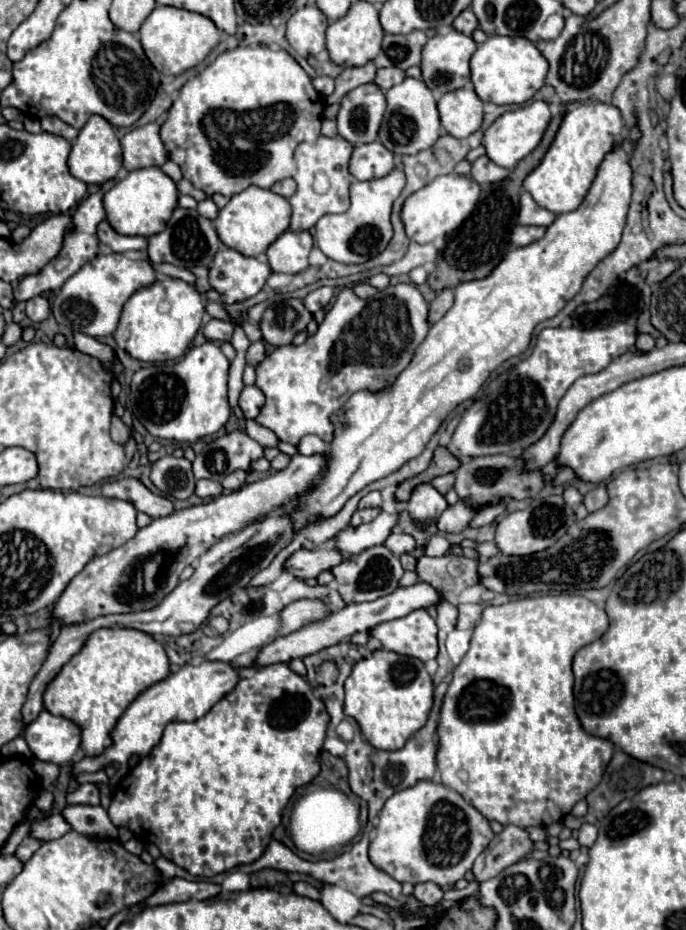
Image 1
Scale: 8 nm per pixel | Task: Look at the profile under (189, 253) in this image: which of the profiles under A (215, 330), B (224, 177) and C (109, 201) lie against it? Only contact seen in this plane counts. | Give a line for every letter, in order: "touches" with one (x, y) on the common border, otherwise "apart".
A: apart
B: apart
C: touches (165, 225)

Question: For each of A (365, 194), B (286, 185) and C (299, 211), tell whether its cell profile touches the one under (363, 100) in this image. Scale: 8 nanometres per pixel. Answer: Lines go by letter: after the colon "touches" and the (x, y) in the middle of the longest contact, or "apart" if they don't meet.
A: apart
B: apart
C: touches (346, 140)

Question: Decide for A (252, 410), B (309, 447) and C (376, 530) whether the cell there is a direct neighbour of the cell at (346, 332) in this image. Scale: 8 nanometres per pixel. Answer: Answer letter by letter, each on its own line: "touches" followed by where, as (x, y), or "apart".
A: touches (264, 399)
B: touches (310, 434)
C: apart

